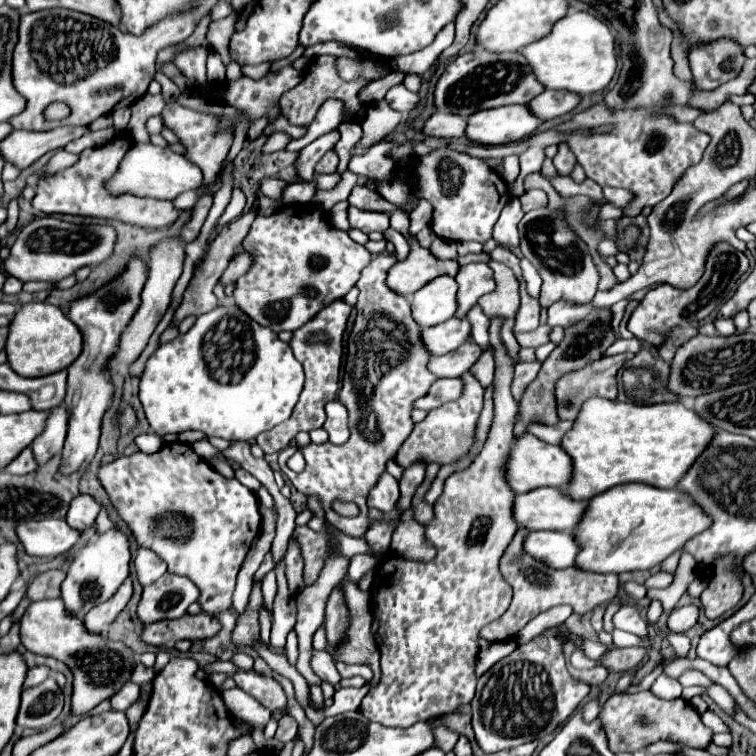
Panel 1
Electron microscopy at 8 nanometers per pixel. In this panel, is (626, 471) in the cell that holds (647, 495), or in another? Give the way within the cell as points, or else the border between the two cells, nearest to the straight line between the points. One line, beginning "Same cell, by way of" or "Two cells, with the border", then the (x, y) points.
Two cells, with the border (589, 501), (591, 498), (615, 486), (631, 482), (642, 482), (662, 489), (677, 488)

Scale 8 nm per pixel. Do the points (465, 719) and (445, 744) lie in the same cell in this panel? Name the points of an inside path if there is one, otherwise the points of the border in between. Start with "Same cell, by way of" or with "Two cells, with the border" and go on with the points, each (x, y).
Two cells, with the border (437, 725), (447, 725), (449, 728), (452, 728), (455, 732), (457, 732), (457, 734), (460, 735)

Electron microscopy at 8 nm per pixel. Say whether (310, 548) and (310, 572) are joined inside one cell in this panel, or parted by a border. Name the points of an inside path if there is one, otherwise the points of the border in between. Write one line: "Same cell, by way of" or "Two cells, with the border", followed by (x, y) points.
Same cell, by way of (309, 559)

